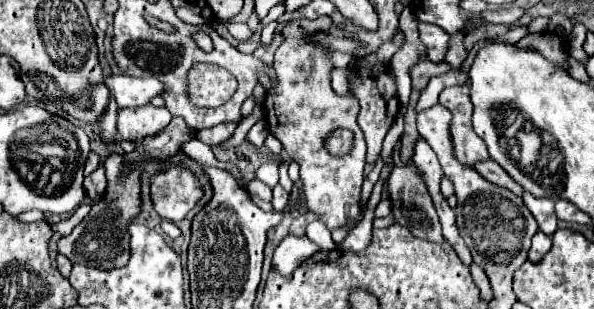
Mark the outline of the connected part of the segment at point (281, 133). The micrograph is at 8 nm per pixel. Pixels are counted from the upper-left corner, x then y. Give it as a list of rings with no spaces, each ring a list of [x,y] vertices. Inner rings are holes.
[[[318,17],[314,21],[300,19],[290,21],[280,31],[282,45],[274,57],[274,87],[266,93],[264,99],[264,121],[268,131],[282,143],[288,157],[300,165],[302,191],[306,197],[306,207],[328,229],[348,227],[348,233],[356,227],[356,217],[360,215],[360,189],[364,181],[364,155],[366,141],[364,133],[356,123],[360,111],[358,101],[354,97],[338,97],[330,85],[330,73],[334,65],[328,57],[332,49],[310,41],[312,35],[340,35],[338,25],[334,25],[332,17]],[[336,127],[346,127],[356,135],[356,151],[350,151],[346,157],[332,157],[322,147],[324,135],[328,135]]]

